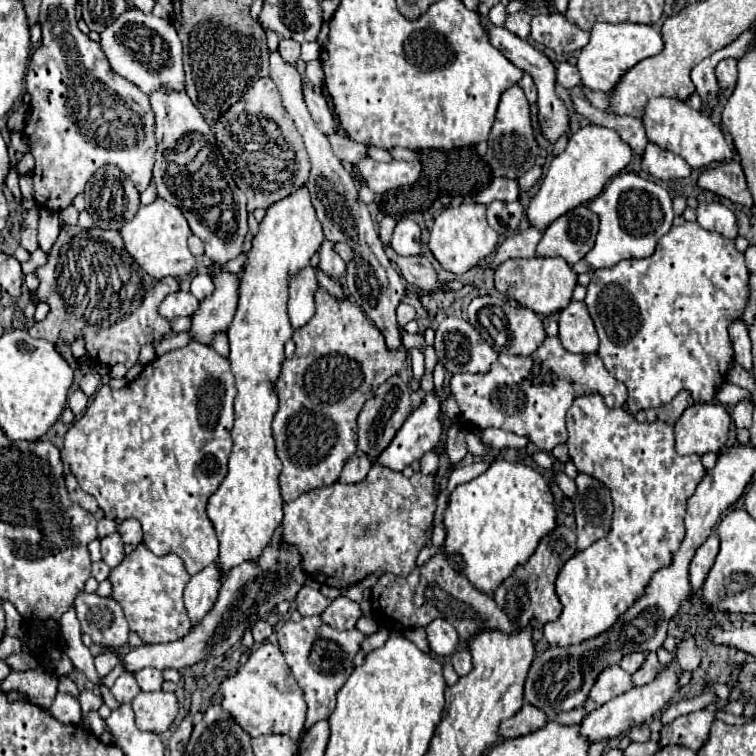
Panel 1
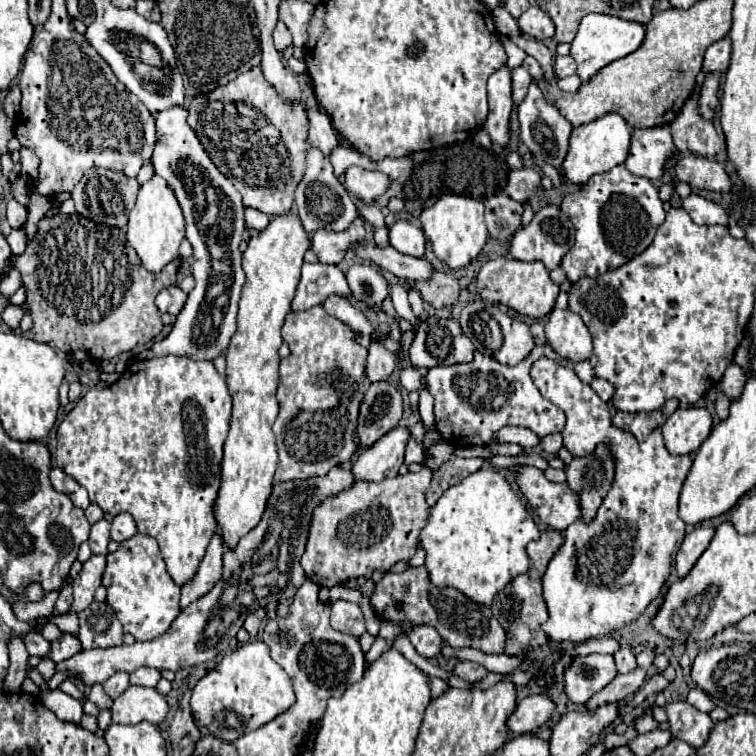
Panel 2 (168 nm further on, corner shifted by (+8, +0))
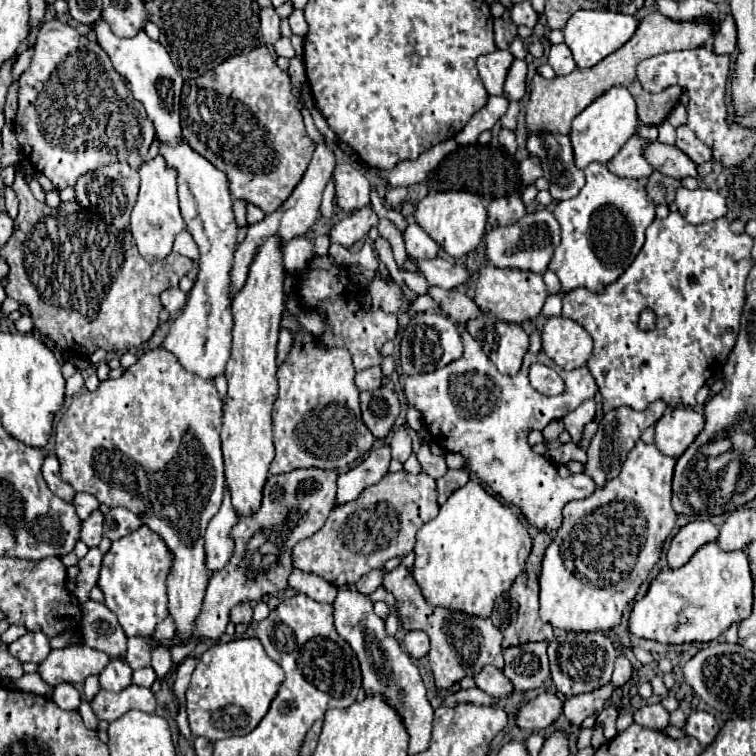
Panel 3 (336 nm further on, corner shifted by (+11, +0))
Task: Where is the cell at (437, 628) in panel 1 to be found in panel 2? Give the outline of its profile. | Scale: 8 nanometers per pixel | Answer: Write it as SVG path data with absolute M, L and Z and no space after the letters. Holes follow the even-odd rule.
M423 624L423 626L415 626L409 634L409 640L411 644L415 646L415 650L425 656L425 658L437 658L441 654L441 646L443 646L443 638L441 634L429 626L429 624Z

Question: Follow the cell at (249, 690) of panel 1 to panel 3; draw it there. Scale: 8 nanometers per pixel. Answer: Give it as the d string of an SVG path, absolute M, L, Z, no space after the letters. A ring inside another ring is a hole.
M240 638L210 646L202 654L186 692L192 736L204 736L210 742L218 742L222 738L252 732L260 718L264 718L268 712L268 706L276 696L276 690L280 690L282 680L284 672L264 652L258 638Z

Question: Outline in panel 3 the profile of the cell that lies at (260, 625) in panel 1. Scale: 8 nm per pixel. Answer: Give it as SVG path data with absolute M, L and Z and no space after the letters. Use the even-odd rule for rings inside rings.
M242 602L242 604L236 604L232 610L230 610L230 620L234 624L250 624L252 622L252 606L248 602Z

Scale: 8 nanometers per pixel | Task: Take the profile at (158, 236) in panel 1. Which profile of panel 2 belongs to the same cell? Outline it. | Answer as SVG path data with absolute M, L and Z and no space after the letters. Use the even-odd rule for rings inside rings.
M153 176L149 182L141 186L135 208L129 214L127 242L135 248L143 268L157 274L169 262L179 258L179 244L183 238L185 238L185 220L183 220L183 212L179 210L179 202L175 194L171 194L167 182L163 182L163 178L159 176Z

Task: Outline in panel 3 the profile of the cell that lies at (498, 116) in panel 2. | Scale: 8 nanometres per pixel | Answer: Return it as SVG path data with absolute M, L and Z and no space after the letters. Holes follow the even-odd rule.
M494 50L476 58L476 68L490 96L502 96L504 78L508 74L508 68L512 66L512 60L514 56L508 50Z

